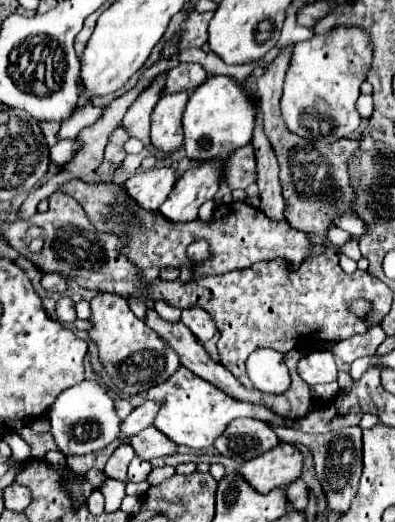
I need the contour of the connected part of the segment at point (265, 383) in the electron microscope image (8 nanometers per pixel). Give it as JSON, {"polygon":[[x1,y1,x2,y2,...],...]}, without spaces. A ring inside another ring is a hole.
{"polygon":[[270,348,254,350,246,360,246,372,260,392,282,394,290,386,290,374,282,362,282,354]]}

